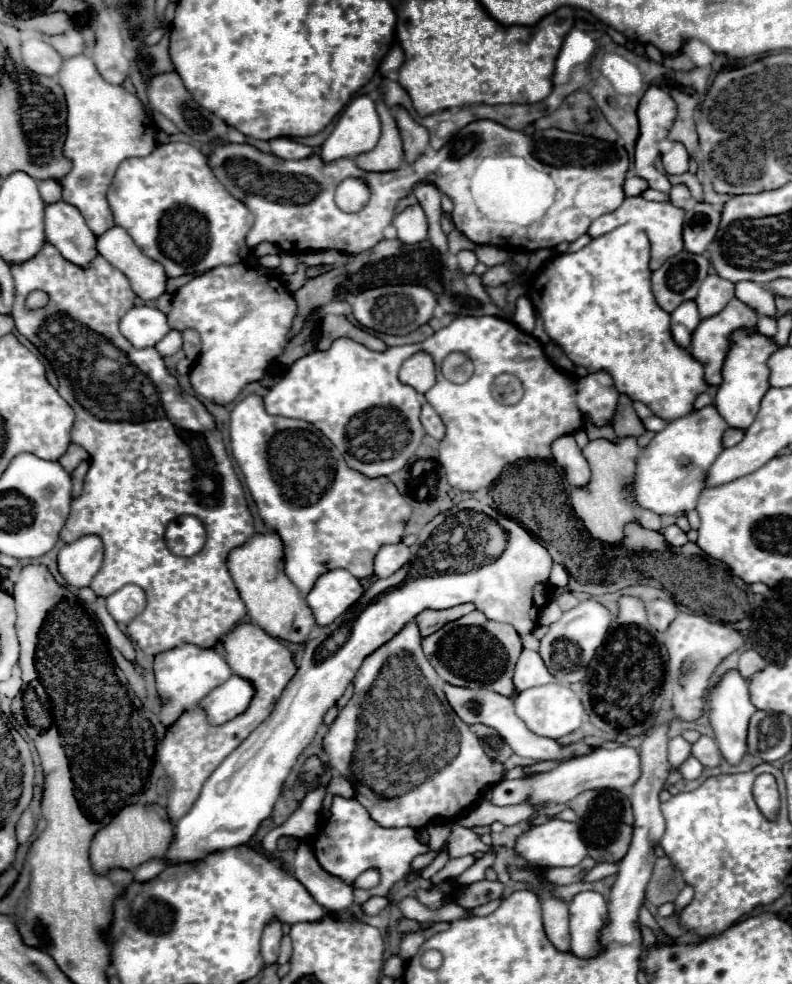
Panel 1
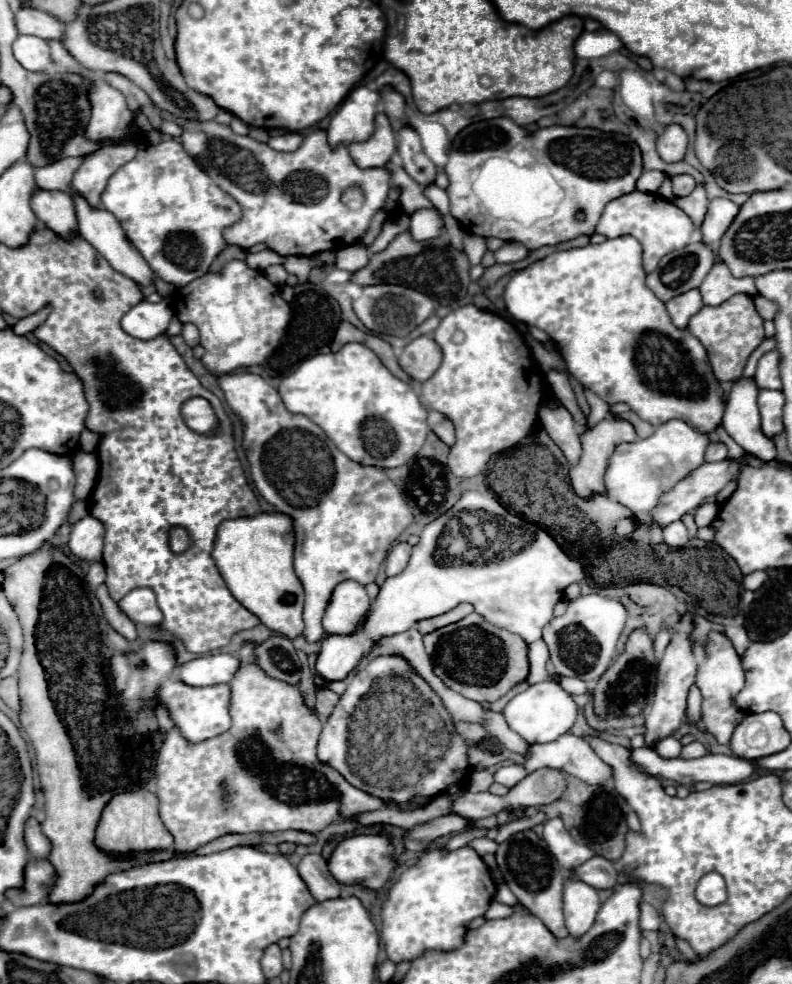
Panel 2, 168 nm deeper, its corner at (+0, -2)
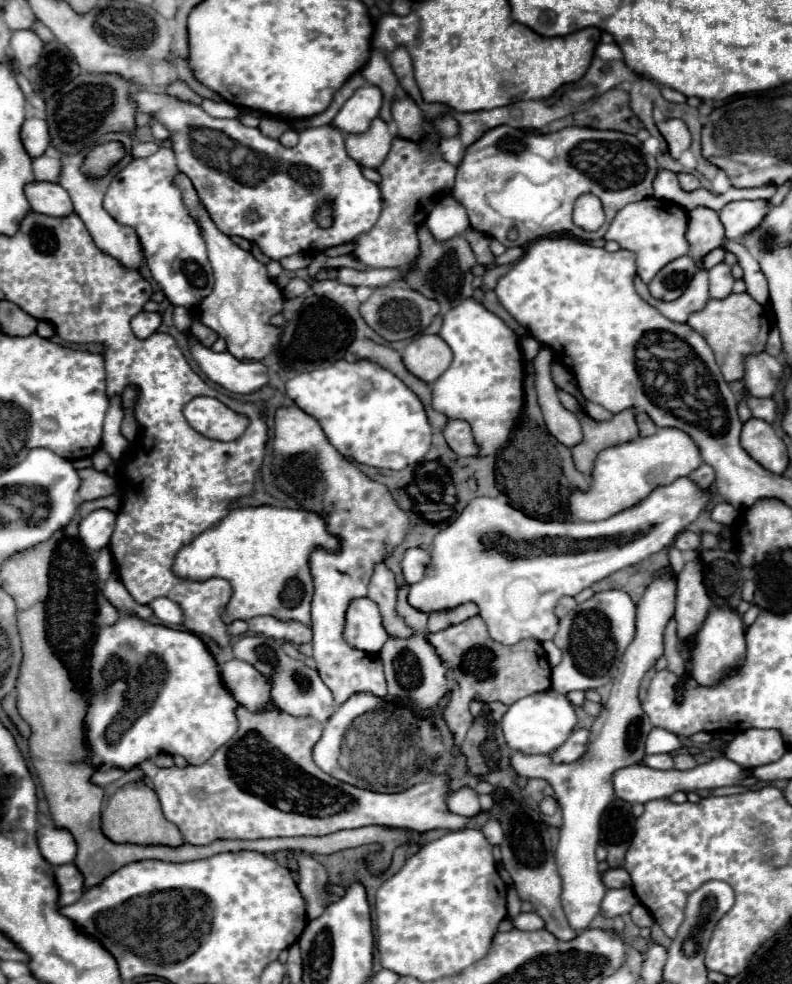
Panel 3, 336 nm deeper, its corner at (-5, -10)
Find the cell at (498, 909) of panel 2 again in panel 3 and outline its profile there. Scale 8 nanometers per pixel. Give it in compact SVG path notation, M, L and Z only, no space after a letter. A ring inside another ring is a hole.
M521 913L515 921L515 927L523 929L523 931L533 931L533 929L543 929L545 921L537 915L537 913Z

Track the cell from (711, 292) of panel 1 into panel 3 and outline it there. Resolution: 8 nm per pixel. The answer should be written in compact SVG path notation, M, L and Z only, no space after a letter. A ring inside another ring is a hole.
M719 263L713 269L709 269L709 295L713 299L725 299L727 295L731 295L733 283L735 283L735 279L731 275L729 265Z

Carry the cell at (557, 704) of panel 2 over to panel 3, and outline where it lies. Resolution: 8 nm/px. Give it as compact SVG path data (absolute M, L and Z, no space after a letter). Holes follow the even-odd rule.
M555 689L523 697L515 701L501 719L505 743L511 753L519 755L547 755L555 747L559 747L567 735L575 729L577 717L573 705L567 701L565 695L559 695Z

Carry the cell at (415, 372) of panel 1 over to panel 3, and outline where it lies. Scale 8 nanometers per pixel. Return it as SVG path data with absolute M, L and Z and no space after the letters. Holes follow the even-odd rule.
M421 335L403 351L405 367L425 383L433 383L451 363L453 355L439 335Z

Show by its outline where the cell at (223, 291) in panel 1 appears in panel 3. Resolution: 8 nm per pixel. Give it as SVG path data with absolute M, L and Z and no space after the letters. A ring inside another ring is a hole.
M177 173L175 185L181 189L183 203L189 215L201 227L201 235L205 239L207 255L215 275L213 293L207 299L203 299L203 303L199 305L199 311L197 311L199 319L227 341L227 351L235 355L237 359L251 359L251 361L265 359L279 345L281 329L269 325L269 319L283 309L283 295L279 287L267 277L265 265L257 261L251 251L237 247L229 235L217 229L207 209L203 207L191 179L185 173Z

